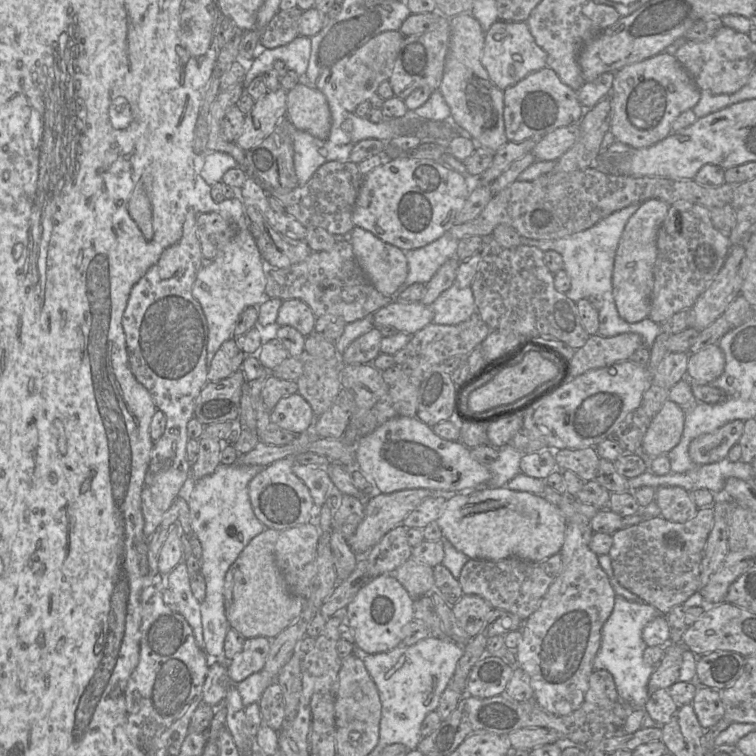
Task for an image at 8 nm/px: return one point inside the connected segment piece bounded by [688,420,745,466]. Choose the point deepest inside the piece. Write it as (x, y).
(709, 448)

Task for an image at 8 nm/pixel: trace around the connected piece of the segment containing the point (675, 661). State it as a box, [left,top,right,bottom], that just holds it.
[648,643,686,693]

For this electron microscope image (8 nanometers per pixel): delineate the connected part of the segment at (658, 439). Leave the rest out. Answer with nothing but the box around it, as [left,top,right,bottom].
[642,400,684,457]

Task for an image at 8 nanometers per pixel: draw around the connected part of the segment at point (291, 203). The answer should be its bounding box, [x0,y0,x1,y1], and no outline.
[263,161,364,235]

